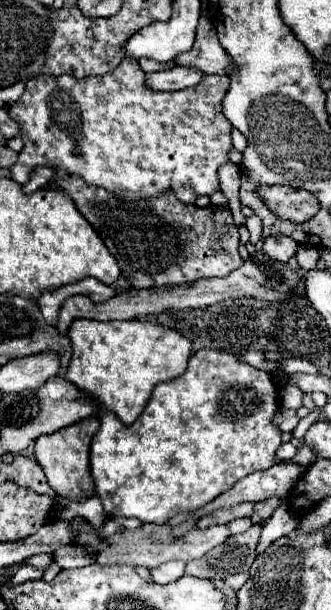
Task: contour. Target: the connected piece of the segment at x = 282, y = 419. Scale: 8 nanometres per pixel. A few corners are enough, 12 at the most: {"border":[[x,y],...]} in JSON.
{"border":[[285,407],[273,417],[275,427],[293,431],[299,417]]}

